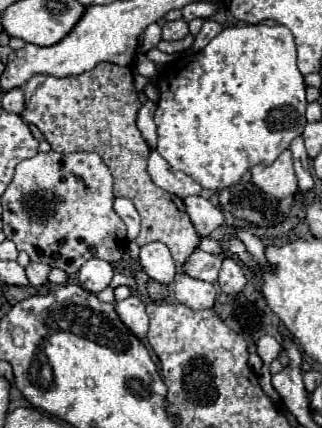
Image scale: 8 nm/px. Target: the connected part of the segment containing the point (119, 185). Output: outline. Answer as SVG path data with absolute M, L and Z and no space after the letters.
M101 62L79 76L33 76L25 84L23 94L25 110L21 112L21 118L35 124L55 152L97 152L113 174L113 194L129 198L141 216L137 244L145 246L149 242L163 242L171 250L177 274L185 274L183 266L199 246L201 236L195 232L183 200L155 186L147 172L147 158L151 150L135 126L141 102L133 86L131 68Z

